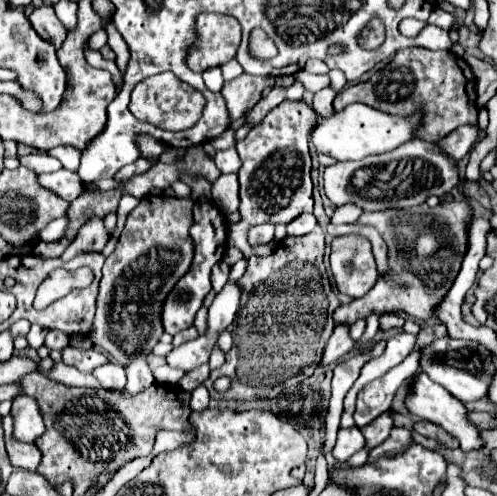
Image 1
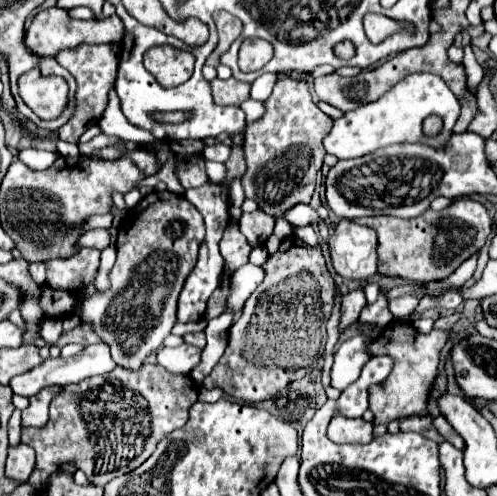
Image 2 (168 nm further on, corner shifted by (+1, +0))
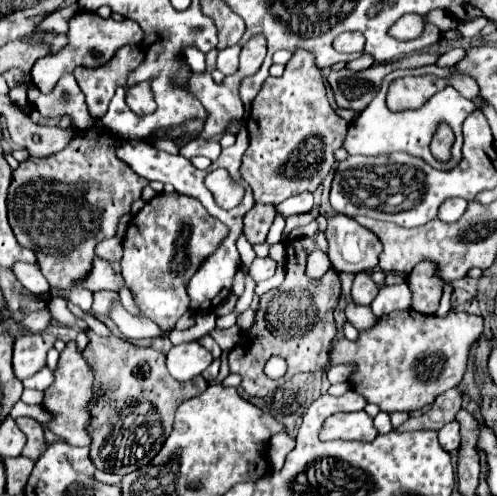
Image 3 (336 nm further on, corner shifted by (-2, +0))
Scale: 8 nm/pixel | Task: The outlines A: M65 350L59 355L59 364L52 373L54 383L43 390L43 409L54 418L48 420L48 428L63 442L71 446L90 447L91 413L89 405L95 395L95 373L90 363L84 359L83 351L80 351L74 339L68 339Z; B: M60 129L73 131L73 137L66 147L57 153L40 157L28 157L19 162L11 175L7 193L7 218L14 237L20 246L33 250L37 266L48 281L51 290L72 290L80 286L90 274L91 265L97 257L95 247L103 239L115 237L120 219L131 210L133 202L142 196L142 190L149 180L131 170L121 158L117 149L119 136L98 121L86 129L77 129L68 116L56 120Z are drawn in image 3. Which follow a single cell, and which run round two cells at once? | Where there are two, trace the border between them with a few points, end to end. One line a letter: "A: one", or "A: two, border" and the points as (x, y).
A: one
B: one

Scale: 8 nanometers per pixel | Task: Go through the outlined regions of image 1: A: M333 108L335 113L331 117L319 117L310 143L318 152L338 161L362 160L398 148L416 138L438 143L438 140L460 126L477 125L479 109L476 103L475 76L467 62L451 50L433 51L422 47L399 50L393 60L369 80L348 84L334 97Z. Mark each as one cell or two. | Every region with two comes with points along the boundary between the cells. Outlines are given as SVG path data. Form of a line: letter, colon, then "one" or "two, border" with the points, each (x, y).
A: two, border (335, 111), (357, 101), (396, 114), (406, 114), (419, 107), (422, 124), (417, 137)

